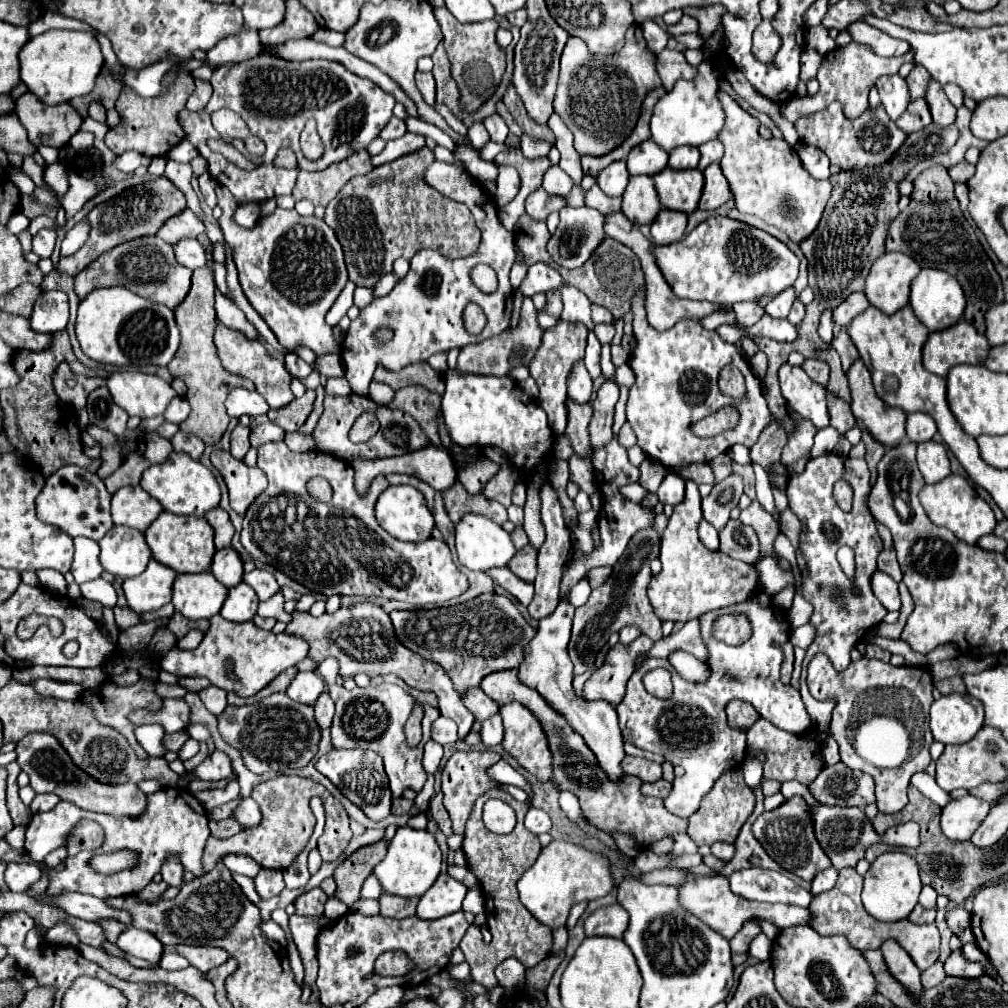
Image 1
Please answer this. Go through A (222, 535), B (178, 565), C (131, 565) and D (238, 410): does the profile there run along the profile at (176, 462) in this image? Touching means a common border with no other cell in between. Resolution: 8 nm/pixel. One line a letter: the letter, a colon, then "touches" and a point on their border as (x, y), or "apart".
A: touches (210, 510)
B: touches (182, 514)
C: apart
D: apart

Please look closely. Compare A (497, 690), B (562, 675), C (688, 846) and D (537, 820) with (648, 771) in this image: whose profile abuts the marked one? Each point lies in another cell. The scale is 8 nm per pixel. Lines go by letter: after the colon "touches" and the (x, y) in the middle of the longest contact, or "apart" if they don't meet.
A: touches (635, 776)
B: touches (621, 765)
C: apart
D: apart

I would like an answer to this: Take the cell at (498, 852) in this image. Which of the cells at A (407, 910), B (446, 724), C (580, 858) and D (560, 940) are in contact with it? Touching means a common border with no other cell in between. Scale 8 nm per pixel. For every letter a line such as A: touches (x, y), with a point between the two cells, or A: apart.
A: apart
B: apart
C: touches (523, 903)
D: touches (552, 941)

